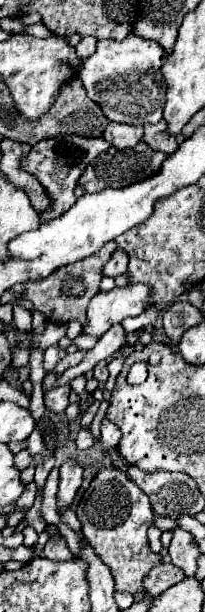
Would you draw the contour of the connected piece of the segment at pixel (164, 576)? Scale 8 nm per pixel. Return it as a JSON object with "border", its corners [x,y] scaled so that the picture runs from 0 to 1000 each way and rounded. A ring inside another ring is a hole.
{"border":[[[824,918],[824,922],[776,922],[776,925],[737,928],[737,935],[707,941],[698,958],[707,958],[717,971],[776,974],[893,944],[902,944],[902,935],[873,935],[873,928],[854,928],[854,922]]]}

